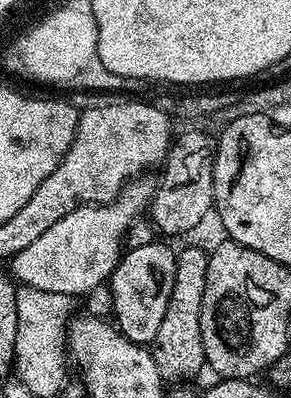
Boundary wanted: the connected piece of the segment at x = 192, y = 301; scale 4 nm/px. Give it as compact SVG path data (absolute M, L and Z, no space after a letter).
M187 247L181 250L176 253L174 291L170 291L170 303L166 303L166 315L162 318L162 327L158 327L158 335L151 350L160 376L164 379L192 379L188 377L194 376L200 368L203 370L206 365L200 320L202 295L206 287L208 253L203 249Z

